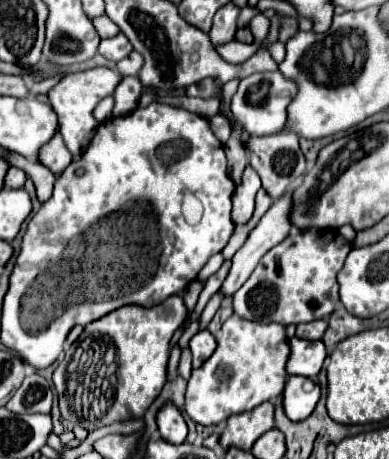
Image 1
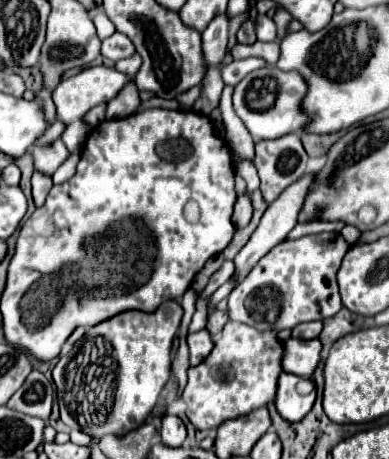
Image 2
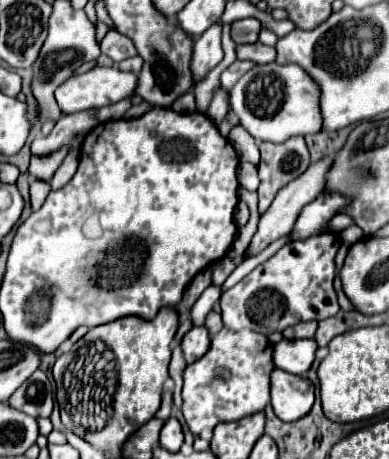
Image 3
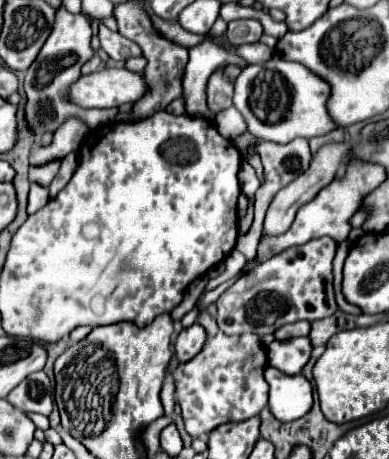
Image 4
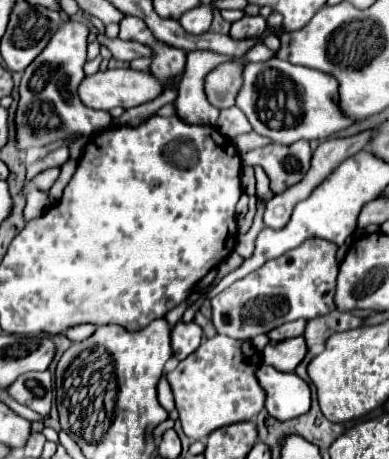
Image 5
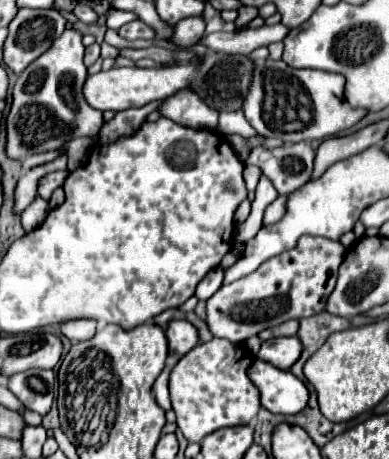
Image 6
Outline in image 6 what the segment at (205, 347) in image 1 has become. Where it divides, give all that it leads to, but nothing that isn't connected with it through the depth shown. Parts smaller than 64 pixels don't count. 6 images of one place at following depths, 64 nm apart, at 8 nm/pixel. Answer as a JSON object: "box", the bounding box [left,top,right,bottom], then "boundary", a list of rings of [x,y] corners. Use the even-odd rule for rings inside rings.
{"box":[166,318,198,358],"boundary":[[[174,318],[168,322],[166,338],[168,338],[168,354],[174,358],[182,358],[186,352],[190,352],[196,346],[198,332],[188,320]]]}

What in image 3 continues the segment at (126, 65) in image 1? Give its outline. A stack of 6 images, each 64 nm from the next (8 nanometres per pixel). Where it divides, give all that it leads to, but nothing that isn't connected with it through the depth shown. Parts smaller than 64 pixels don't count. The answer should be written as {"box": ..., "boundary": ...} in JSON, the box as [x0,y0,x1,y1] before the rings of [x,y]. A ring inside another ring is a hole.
{"box":[118,56,144,74],"boundary":[[[134,56],[134,58],[126,58],[126,60],[122,60],[118,66],[120,66],[120,70],[128,70],[128,72],[138,74],[140,68],[142,68],[142,64],[144,64],[144,60],[142,60],[140,56]]]}

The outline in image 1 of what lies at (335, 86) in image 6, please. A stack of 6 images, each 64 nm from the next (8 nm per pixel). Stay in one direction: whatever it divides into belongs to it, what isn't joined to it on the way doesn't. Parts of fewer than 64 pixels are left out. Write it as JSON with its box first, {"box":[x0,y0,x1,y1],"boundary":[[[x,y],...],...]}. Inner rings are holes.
{"box":[232,70,298,136],"boundary":[[[280,70],[274,72],[256,72],[240,80],[240,86],[236,94],[232,96],[232,114],[238,118],[238,122],[246,128],[250,136],[270,136],[278,134],[286,128],[288,122],[288,104],[298,92],[298,84],[290,78],[284,78]]]}

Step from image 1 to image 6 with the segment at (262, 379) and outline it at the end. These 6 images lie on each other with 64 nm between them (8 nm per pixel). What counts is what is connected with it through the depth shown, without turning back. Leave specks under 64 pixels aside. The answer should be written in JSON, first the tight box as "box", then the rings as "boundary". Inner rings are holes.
{"box":[170,338,260,442],"boundary":[[[212,338],[206,344],[192,348],[172,370],[170,398],[176,412],[176,424],[188,442],[200,442],[204,436],[218,428],[246,426],[260,410],[256,386],[248,380],[248,364],[252,354],[246,346],[228,342],[224,338]]]}

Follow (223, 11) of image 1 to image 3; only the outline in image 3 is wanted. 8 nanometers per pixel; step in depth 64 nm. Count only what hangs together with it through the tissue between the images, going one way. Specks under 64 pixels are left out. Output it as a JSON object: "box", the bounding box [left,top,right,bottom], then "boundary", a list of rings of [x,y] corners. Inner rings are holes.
{"box":[190,22,224,84],"boundary":[[[216,22],[194,42],[192,62],[190,62],[190,72],[192,72],[194,84],[198,84],[224,58],[222,44],[220,44],[220,32],[222,32],[222,26],[220,26],[220,22]]]}

